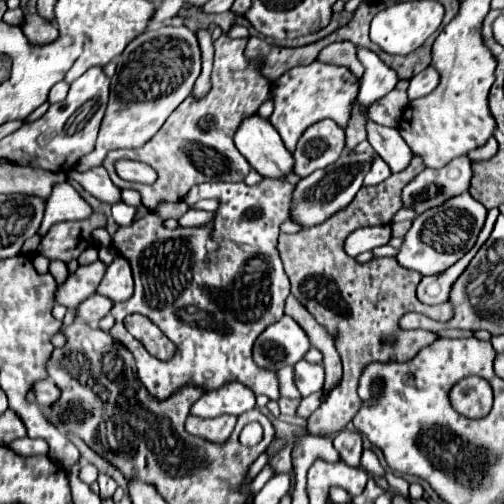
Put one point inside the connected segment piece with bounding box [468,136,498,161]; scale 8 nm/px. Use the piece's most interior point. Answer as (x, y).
(490, 148)

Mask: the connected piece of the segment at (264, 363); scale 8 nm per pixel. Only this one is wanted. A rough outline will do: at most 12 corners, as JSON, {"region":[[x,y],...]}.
{"region":[[284,316],[258,336],[254,360],[266,370],[294,366],[306,332]]}

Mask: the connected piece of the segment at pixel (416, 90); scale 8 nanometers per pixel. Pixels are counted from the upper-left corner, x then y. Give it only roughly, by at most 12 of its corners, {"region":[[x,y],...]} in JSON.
{"region":[[428,66],[410,80],[410,100],[430,94],[440,84],[436,68]]}

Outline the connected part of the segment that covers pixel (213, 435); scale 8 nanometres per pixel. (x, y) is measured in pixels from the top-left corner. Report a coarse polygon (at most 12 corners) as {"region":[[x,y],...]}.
{"region":[[189,415],[185,429],[211,442],[232,434],[236,416]]}

